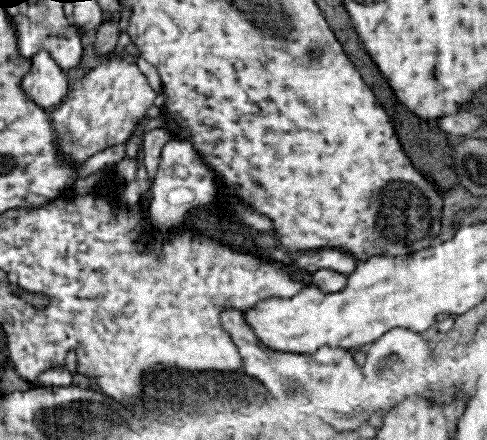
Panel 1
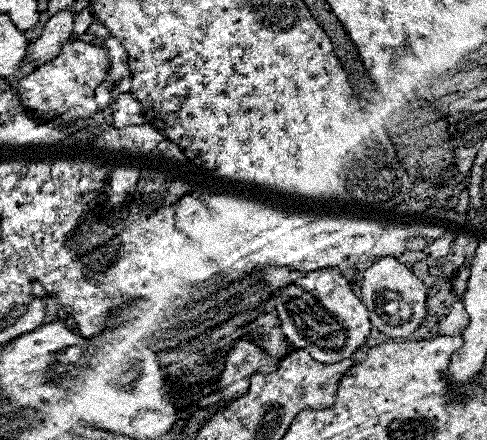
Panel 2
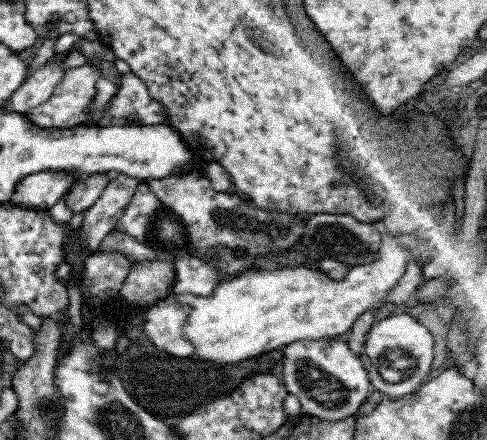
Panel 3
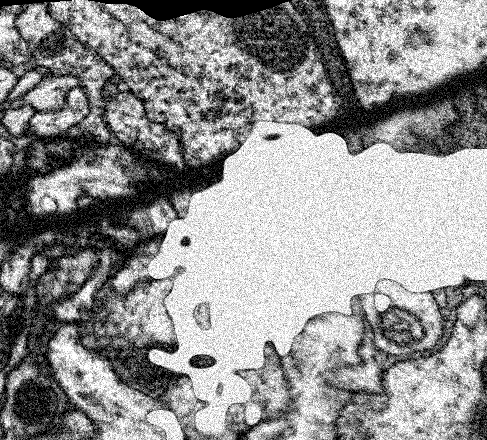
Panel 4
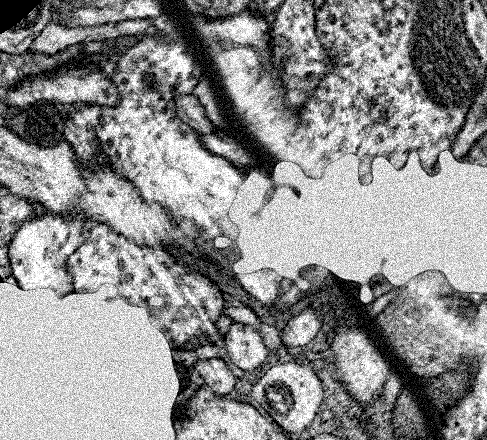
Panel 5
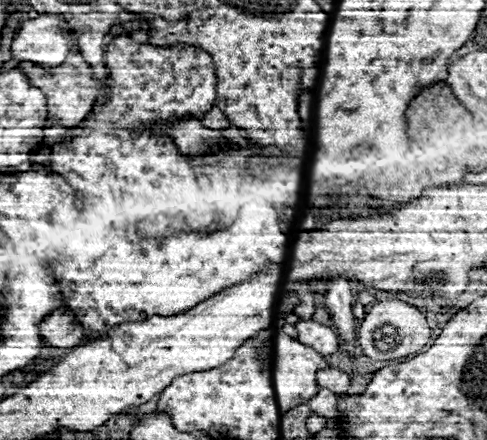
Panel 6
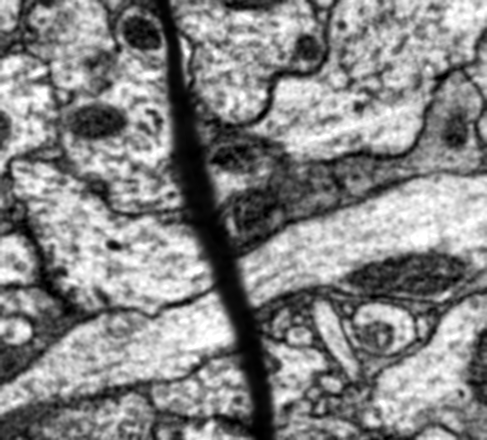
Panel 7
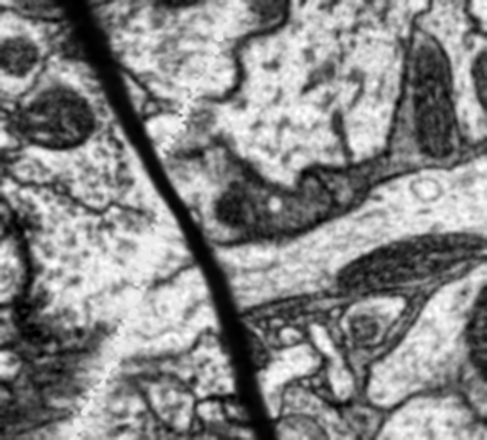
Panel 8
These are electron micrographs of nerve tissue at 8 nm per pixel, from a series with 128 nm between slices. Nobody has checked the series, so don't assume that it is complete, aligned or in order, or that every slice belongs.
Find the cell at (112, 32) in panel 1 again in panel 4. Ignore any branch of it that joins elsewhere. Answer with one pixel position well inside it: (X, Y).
(17, 120)

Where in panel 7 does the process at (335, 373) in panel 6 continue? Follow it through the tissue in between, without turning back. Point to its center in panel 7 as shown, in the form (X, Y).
(332, 384)

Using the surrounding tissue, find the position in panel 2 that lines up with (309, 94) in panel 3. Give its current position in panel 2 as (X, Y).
(305, 76)

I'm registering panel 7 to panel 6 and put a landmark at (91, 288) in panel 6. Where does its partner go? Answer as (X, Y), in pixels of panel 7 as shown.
(88, 267)

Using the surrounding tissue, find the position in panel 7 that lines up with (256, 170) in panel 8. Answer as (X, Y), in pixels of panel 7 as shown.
(272, 178)

